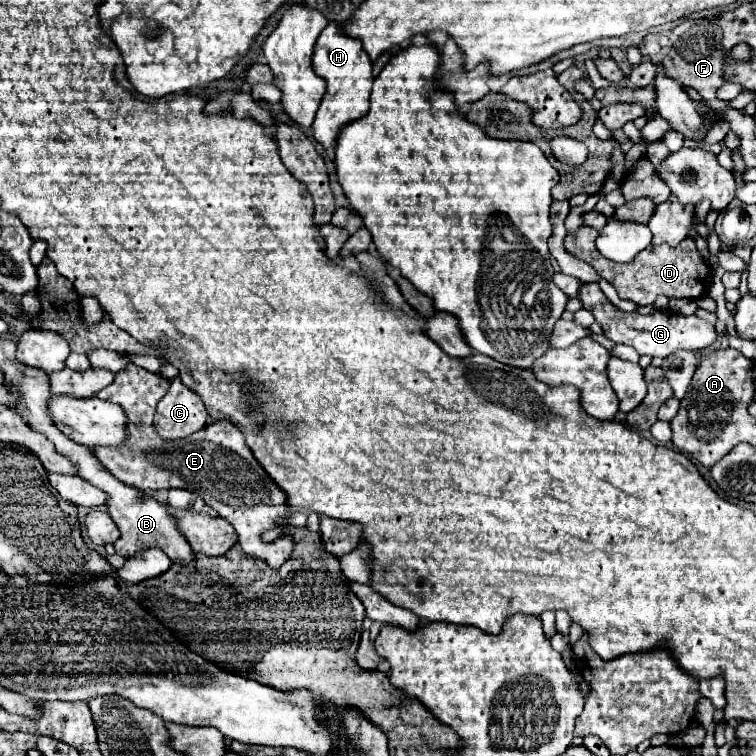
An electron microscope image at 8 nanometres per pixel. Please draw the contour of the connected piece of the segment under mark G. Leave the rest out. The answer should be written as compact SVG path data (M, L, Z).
M582 283L578 299L582 301L584 309L588 309L596 323L602 327L604 335L614 341L614 343L622 343L622 345L630 345L634 347L640 355L650 355L650 357L668 357L672 355L676 349L688 349L688 351L698 351L704 349L708 345L712 345L718 337L714 325L690 315L684 317L680 313L672 313L672 311L656 311L650 315L640 315L640 313L626 313L622 309L618 309L614 303L610 303L606 299L606 295L602 293L602 289L598 287L598 283Z

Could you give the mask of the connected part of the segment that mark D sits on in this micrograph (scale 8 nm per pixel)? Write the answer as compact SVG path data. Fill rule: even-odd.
M580 227L576 233L566 235L564 245L570 253L588 261L600 273L600 277L610 281L622 299L632 299L638 305L648 305L648 303L654 303L658 295L696 299L696 297L702 297L708 293L708 287L712 283L712 269L702 261L700 253L696 249L696 243L692 239L686 237L676 247L648 245L648 249L644 249L632 263L620 265L620 263L608 261L604 255L600 255L600 251L594 245L596 233L598 233L596 229Z

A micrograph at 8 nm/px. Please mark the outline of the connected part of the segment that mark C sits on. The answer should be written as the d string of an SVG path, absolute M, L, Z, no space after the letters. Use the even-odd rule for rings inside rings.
M178 377L172 379L172 385L170 385L168 393L160 399L154 414L156 433L160 433L160 437L164 437L164 441L184 439L188 435L200 431L206 423L208 423L208 413L204 409L204 403L200 401L200 397L196 397L196 393L192 393L192 389L188 389Z

